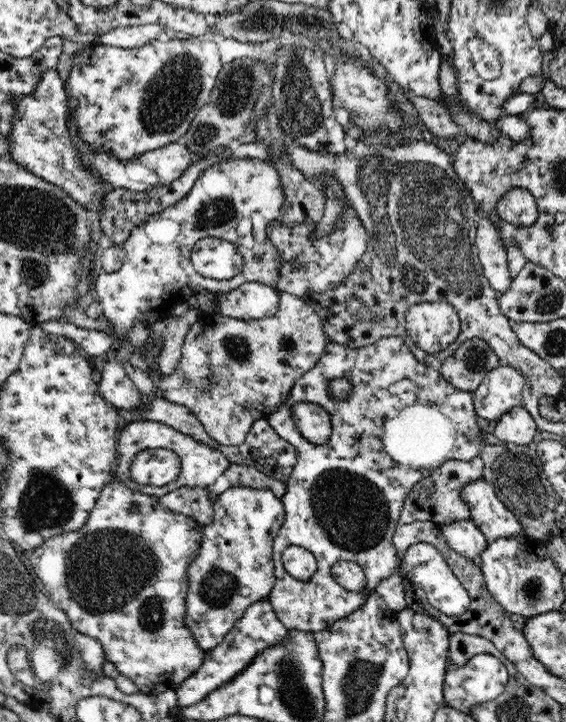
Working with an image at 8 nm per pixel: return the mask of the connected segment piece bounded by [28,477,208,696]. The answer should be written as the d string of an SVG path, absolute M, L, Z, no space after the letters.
M114 477L102 487L100 496L96 499L96 506L94 506L94 509L88 515L87 521L84 522L82 528L53 536L46 540L42 546L29 552L28 557L34 572L42 581L42 584L44 584L44 588L48 590L48 594L50 594L49 599L67 614L76 632L98 639L102 643L106 660L114 664L119 674L132 679L132 682L136 684L140 693L154 696L155 694L166 692L166 690L175 691L183 683L183 680L186 680L186 678L200 668L200 665L204 662L204 657L208 653L198 646L194 635L188 629L188 625L184 623L186 594L188 594L187 572L190 564L194 562L194 558L198 554L198 548L200 548L200 542L202 542L202 533L200 533L200 530L202 530L202 523L198 523L198 521L184 514L169 512L169 510L159 504L158 497L132 491L131 488L122 484L122 481L118 477Z

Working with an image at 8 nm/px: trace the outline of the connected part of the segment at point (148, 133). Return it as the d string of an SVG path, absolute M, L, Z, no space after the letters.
M170 34L138 48L118 48L99 42L85 45L82 52L76 53L68 79L63 85L67 96L78 100L71 120L80 140L92 151L103 150L118 160L132 160L144 152L176 142L186 134L200 108L210 100L220 69L218 45L209 37Z

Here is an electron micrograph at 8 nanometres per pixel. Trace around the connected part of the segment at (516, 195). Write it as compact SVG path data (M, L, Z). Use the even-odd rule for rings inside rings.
M524 187L508 190L497 202L496 211L500 219L520 227L534 224L538 216L535 198Z

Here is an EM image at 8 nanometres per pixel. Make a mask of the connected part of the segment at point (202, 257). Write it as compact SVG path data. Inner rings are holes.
M205 237L191 252L194 269L202 277L230 280L243 270L243 259L230 242Z

